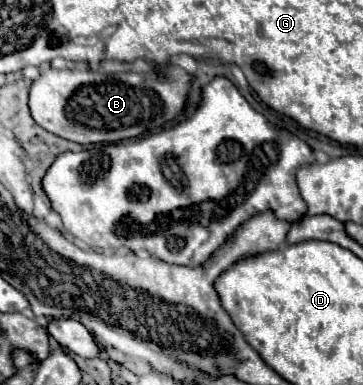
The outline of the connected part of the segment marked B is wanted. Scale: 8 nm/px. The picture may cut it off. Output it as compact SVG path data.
M179 65L167 67L167 77L159 79L153 71L147 73L117 73L117 77L107 75L95 75L87 71L69 71L69 69L47 69L41 73L41 77L33 83L29 93L29 109L33 119L47 129L49 133L63 137L67 141L75 141L81 145L89 143L115 143L123 139L135 139L143 135L157 133L155 129L161 129L163 125L171 123L175 117L179 117L189 99L191 89L191 75L181 69Z

